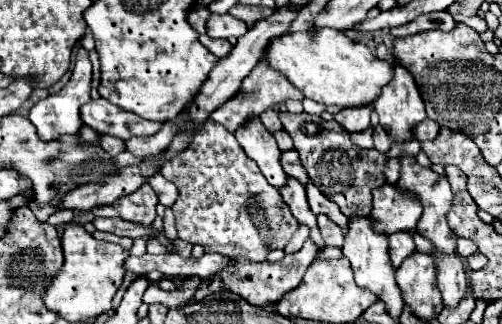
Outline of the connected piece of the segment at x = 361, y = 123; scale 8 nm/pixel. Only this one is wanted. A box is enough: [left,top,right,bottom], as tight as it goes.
[334,107,372,133]

